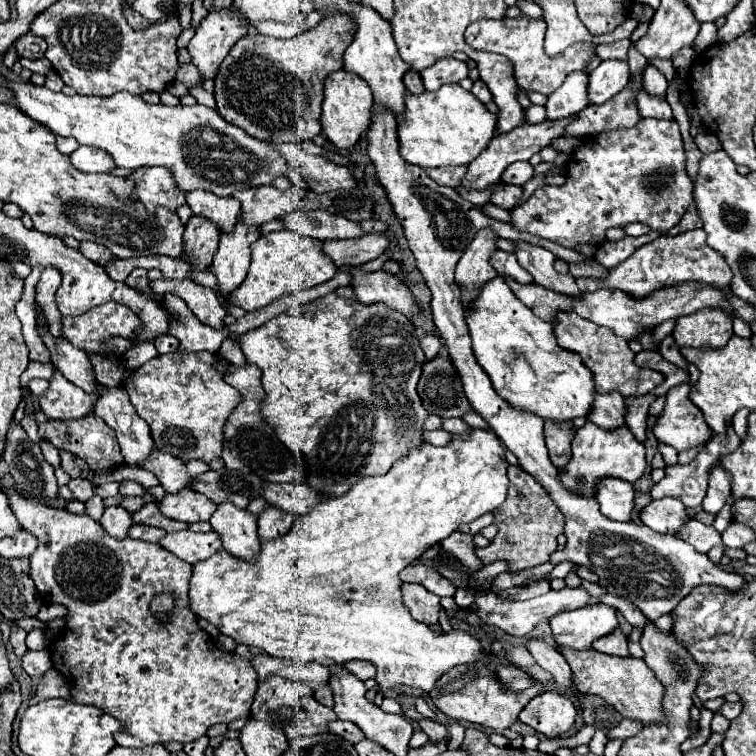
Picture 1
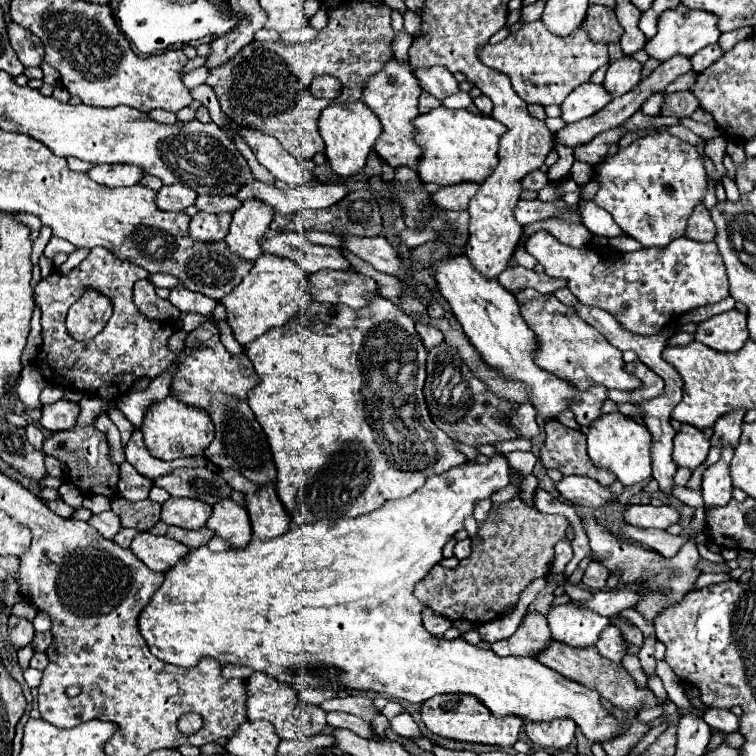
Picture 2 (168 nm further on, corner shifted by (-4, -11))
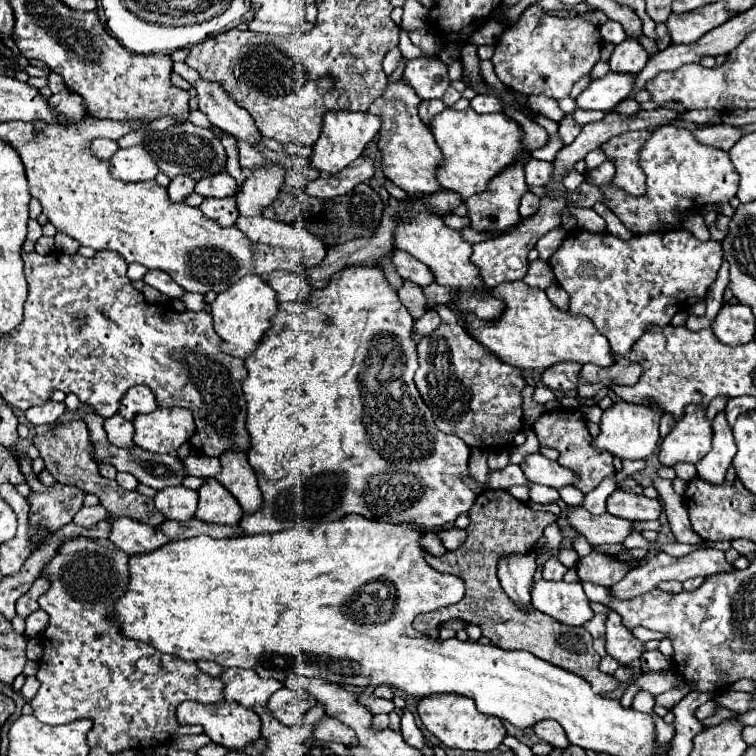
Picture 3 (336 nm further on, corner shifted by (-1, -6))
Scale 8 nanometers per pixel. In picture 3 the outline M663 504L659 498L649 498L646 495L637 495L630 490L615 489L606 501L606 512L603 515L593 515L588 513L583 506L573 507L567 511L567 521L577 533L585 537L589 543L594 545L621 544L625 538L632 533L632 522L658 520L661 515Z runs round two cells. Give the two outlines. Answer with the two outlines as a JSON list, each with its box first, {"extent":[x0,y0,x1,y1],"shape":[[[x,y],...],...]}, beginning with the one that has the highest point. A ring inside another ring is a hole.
[{"extent":[606,489,663,521],"shape":[[[615,489],[606,501],[606,513],[614,517],[634,521],[658,520],[663,504],[659,498],[637,495],[630,490]]]},{"extent":[567,505,632,546],"shape":[[[581,505],[567,511],[567,521],[592,546],[621,544],[632,533],[631,520],[617,518],[606,512],[596,516]]]}]

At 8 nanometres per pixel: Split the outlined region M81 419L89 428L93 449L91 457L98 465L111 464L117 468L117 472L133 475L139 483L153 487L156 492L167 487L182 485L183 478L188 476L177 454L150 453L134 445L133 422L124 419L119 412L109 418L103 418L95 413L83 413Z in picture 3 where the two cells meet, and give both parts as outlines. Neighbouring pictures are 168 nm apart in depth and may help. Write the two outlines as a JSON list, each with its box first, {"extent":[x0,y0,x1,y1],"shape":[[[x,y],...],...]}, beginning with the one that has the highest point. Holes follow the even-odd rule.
[{"extent":[103,412,134,447],"shape":[[[118,412],[109,418],[104,418],[103,428],[106,438],[116,447],[132,447],[134,425],[133,422],[124,419]]]},{"extent":[81,413,187,492],"shape":[[[83,413],[81,419],[90,431],[90,441],[92,443],[93,452],[92,459],[98,465],[111,464],[117,468],[117,472],[124,472],[133,475],[137,481],[143,485],[153,487],[156,492],[167,487],[182,485],[184,477],[187,477],[186,470],[177,454],[160,454],[144,451],[141,447],[133,445],[132,447],[116,447],[106,438],[103,428],[104,418],[95,413]]]}]

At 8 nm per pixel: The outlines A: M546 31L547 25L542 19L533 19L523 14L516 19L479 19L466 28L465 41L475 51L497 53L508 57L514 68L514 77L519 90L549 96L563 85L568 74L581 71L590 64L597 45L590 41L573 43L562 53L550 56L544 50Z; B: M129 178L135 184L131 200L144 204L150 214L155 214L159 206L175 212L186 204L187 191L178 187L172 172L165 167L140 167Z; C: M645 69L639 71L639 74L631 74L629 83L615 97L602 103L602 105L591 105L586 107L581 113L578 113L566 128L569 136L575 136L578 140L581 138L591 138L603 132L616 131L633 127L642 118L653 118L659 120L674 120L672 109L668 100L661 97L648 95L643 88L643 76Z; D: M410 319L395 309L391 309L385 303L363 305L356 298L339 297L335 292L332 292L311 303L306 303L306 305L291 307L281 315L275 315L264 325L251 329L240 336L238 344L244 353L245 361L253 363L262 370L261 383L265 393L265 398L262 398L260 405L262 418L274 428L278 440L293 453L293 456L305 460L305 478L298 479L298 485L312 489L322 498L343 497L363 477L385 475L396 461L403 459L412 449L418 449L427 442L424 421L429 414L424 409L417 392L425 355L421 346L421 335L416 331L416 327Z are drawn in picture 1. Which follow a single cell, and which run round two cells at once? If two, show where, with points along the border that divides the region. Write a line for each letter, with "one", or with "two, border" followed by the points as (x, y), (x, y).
A: one
B: one
C: two, border (642, 87), (635, 96), (635, 101), (637, 111), (643, 117)
D: one

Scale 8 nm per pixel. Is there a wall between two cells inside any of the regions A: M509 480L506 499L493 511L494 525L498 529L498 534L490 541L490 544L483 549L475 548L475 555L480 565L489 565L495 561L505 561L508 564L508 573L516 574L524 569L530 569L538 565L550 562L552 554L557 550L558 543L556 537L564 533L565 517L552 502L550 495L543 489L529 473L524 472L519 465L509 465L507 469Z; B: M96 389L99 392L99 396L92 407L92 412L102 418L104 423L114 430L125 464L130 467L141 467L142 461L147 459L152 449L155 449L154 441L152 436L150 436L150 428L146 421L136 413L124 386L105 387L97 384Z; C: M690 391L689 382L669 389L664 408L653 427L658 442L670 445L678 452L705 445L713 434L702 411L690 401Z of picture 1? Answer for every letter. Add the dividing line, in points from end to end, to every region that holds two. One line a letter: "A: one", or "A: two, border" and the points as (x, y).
A: one
B: one
C: one

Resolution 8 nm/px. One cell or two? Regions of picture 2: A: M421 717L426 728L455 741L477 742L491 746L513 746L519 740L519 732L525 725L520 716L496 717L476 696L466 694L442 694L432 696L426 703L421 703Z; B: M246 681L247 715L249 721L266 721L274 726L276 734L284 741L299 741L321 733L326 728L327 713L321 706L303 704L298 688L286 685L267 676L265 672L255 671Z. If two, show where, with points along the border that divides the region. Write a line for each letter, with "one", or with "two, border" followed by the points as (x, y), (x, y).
A: one
B: one

